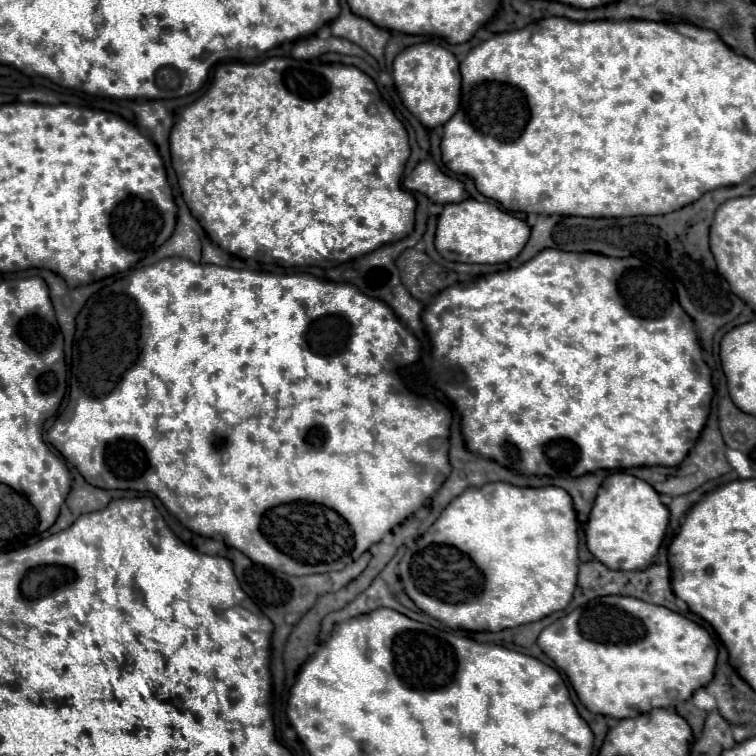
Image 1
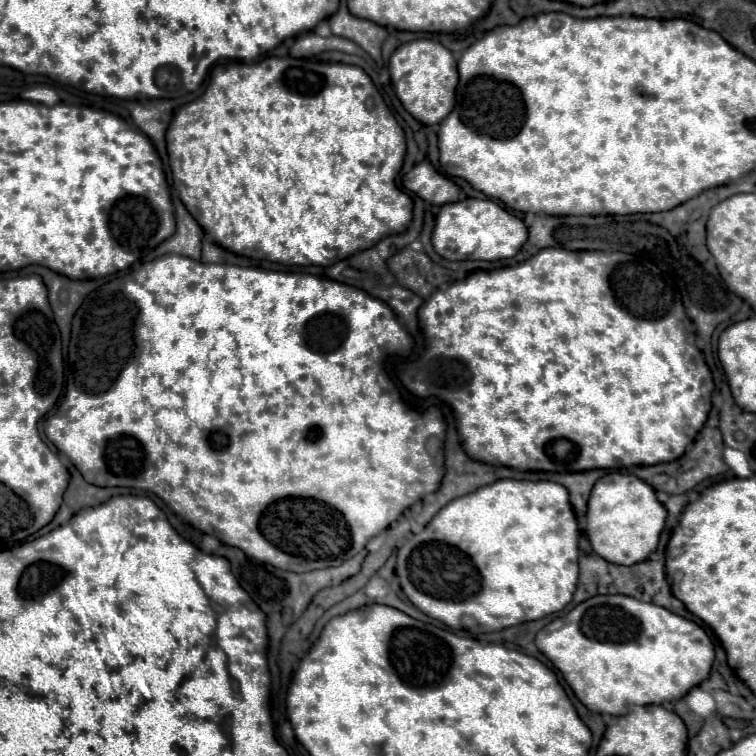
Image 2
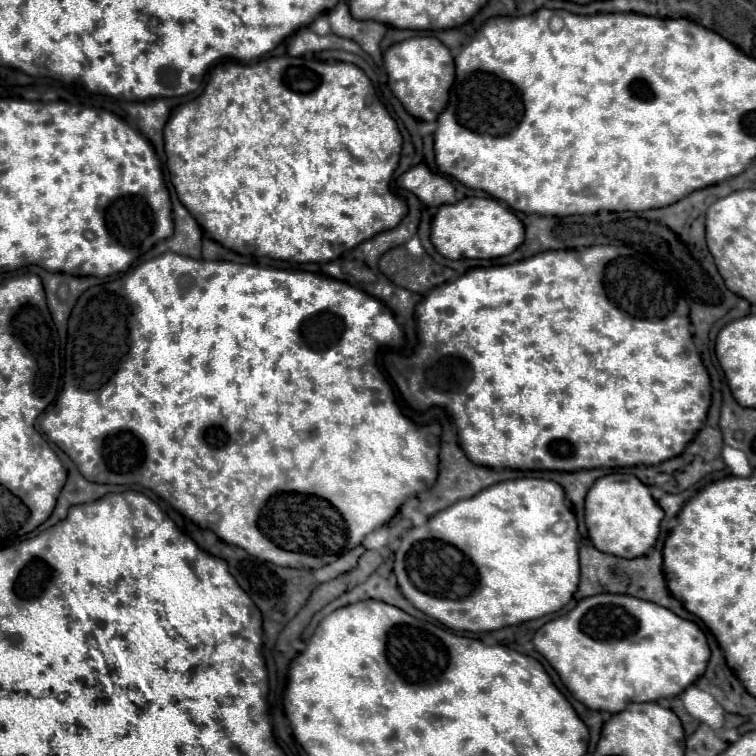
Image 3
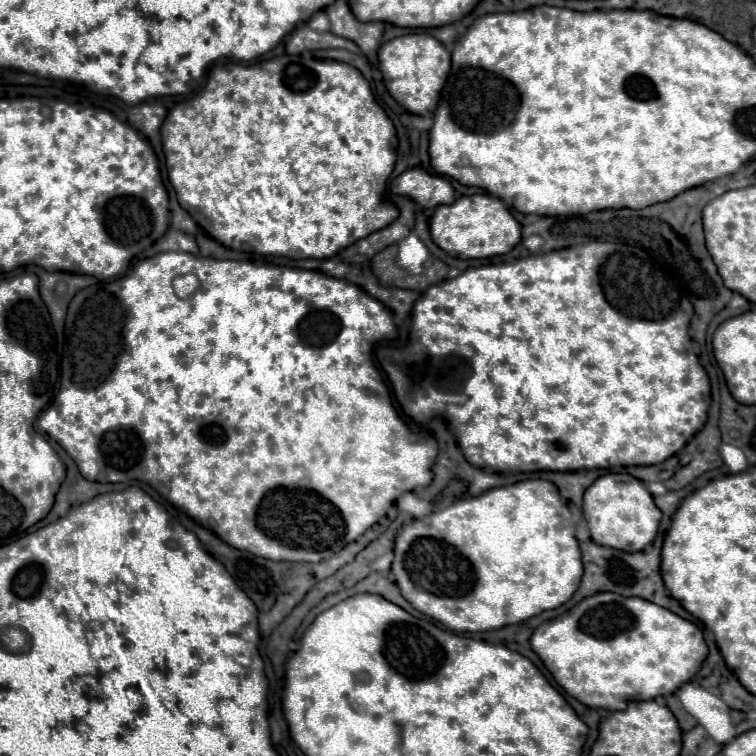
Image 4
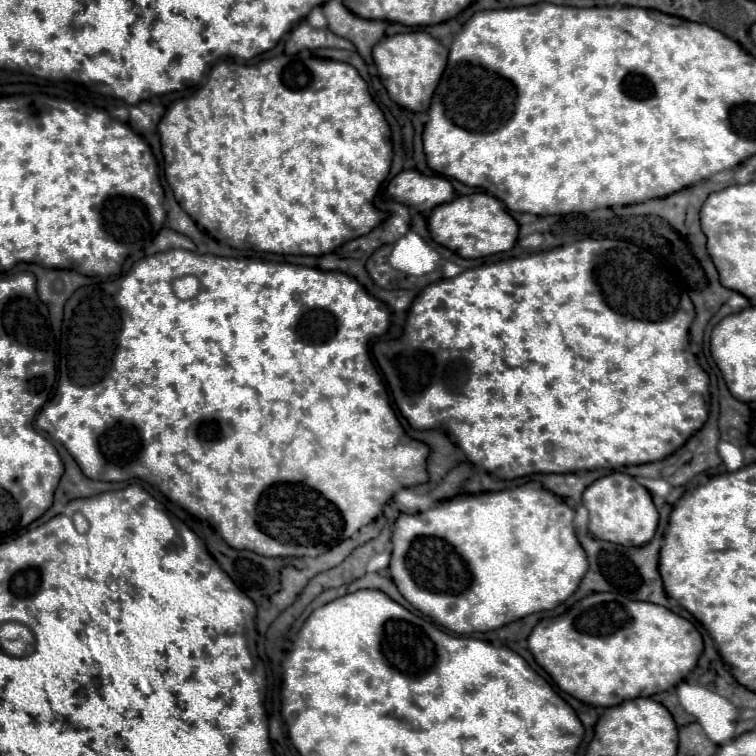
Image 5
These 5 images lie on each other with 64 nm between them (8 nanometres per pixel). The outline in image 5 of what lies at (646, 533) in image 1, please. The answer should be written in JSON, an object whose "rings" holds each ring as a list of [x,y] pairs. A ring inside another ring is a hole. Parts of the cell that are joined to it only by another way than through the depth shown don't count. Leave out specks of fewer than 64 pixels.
{"rings":[[[622,472],[606,474],[594,480],[582,496],[584,506],[588,508],[588,530],[594,538],[608,540],[622,546],[642,546],[652,540],[658,526],[658,510],[652,502],[650,492],[640,486],[632,476]]]}

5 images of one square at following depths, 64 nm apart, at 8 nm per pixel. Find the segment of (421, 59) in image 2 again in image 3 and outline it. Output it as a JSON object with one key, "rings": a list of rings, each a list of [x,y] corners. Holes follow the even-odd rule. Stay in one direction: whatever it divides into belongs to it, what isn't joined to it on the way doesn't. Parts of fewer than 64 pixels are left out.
{"rings":[[[414,36],[392,44],[384,52],[388,86],[402,106],[418,120],[436,120],[448,102],[448,90],[454,82],[454,58],[450,50],[434,36]]]}

